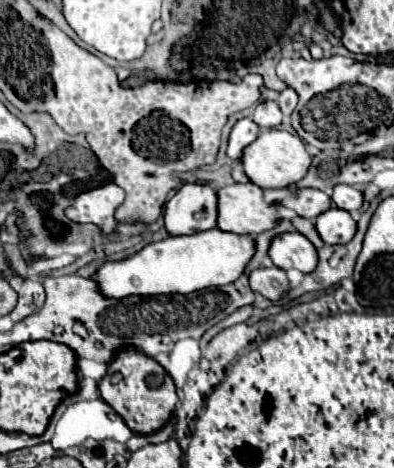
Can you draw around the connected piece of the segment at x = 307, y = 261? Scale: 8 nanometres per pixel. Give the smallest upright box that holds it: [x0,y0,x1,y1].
[269,232,315,272]

